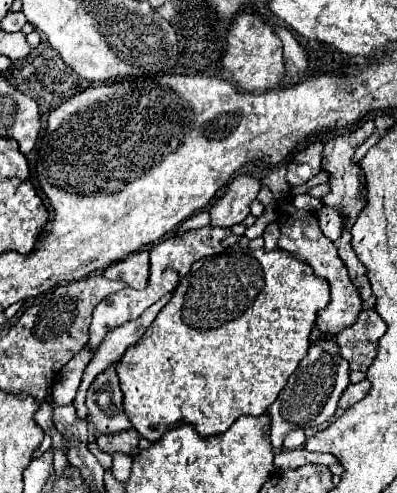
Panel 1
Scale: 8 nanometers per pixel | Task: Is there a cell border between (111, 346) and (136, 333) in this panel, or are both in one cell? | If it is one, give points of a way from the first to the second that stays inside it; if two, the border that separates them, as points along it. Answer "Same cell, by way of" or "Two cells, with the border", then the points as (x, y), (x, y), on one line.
Same cell, by way of (124, 338)

